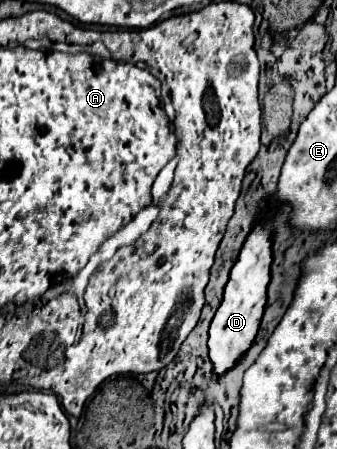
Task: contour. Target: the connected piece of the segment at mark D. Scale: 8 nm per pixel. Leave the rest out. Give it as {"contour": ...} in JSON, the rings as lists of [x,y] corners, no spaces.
{"contour":[[[257,222],[249,234],[247,244],[243,246],[239,260],[235,262],[229,282],[225,286],[225,296],[211,320],[209,328],[209,358],[213,362],[213,374],[221,376],[241,360],[241,356],[253,344],[259,330],[259,320],[267,302],[267,284],[269,284],[269,266],[271,266],[271,240],[265,222]]]}

